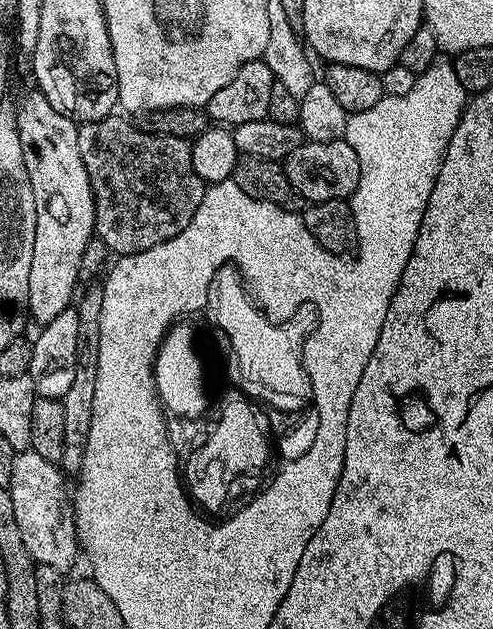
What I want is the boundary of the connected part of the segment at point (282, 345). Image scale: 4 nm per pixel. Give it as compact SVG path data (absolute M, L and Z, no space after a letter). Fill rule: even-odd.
M227 257L227 261L225 263L221 263L217 269L215 269L215 273L217 273L217 279L215 279L215 289L217 289L217 299L219 299L219 317L221 317L221 323L223 323L223 327L225 327L225 331L229 333L229 337L231 337L231 341L233 341L233 351L235 351L235 359L233 359L233 363L237 363L237 367L235 367L235 373L233 373L233 381L243 389L243 391L247 391L249 395L253 395L253 393L265 393L265 395L297 395L297 397L316 397L315 392L315 383L311 376L311 370L309 366L307 366L307 351L309 350L309 345L313 345L315 343L315 339L318 338L322 330L324 328L324 309L319 306L319 303L316 303L314 299L303 299L303 301L297 301L295 305L293 305L293 309L291 311L285 311L285 307L281 307L283 309L283 313L285 313L285 317L281 317L279 319L279 329L277 329L277 319L273 319L271 315L269 315L269 325L255 313L255 311L251 311L251 307L249 307L249 303L245 301L245 297L243 297L243 293L245 293L245 289L243 289L243 285L241 285L241 277L249 277L246 273L246 268L243 268L243 264L237 263L237 258Z

